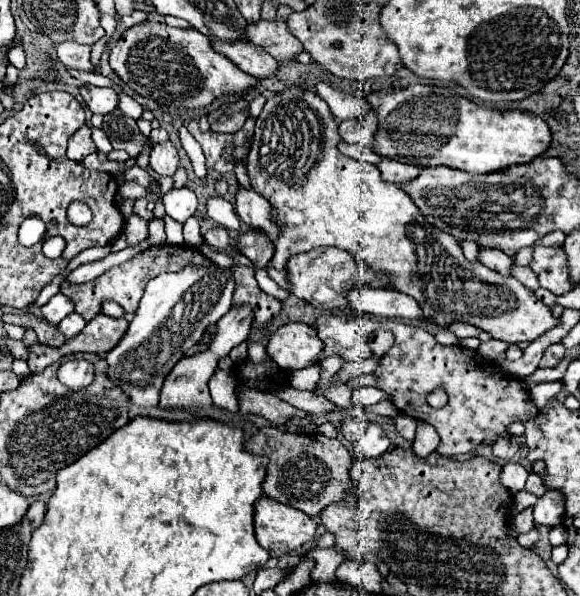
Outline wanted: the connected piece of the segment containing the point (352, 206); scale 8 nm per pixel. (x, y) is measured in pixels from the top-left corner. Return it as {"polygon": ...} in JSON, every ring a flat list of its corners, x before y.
{"polygon":[[293,86,279,94,271,94,257,116,255,140,247,160,247,172,255,192,265,196,273,206,273,218,281,226,281,238,275,242,275,254,271,258,273,268,285,270,291,256,309,252,319,246,335,246,355,254,357,262,365,262,371,268,391,272,393,288,413,296,425,310,425,318,435,324,451,324,453,320,465,320,493,334,493,338,507,344,533,342,547,330,561,324,561,318,551,312,551,306,543,304,527,286,517,278,505,278,479,262,467,262,461,254,461,246,451,234,429,224,409,194,399,186,381,180,381,172,375,164,367,164,345,156,337,150,341,142,339,126,315,90]]}

